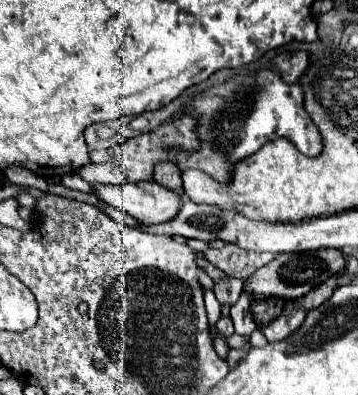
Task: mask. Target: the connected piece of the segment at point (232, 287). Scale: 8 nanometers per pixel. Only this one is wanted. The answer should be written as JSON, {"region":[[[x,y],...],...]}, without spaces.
{"region":[[[222,278],[222,280],[214,282],[214,286],[216,286],[214,294],[216,294],[218,302],[222,306],[234,306],[234,302],[238,302],[238,298],[240,298],[244,282],[236,280],[236,278]]]}

